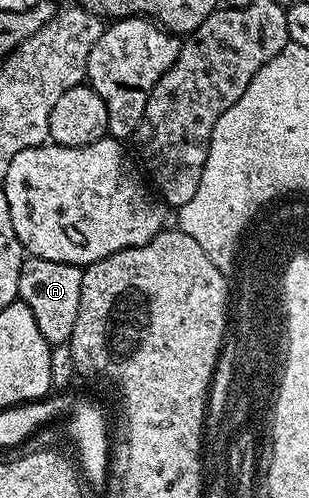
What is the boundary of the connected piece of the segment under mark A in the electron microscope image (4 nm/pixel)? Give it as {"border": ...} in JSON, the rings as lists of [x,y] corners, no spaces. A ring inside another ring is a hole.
{"border":[[[31,256],[23,260],[18,300],[23,301],[32,310],[36,327],[40,327],[40,335],[44,335],[44,339],[52,347],[69,342],[72,327],[76,323],[76,311],[80,311],[81,286],[82,269],[79,266]]]}

